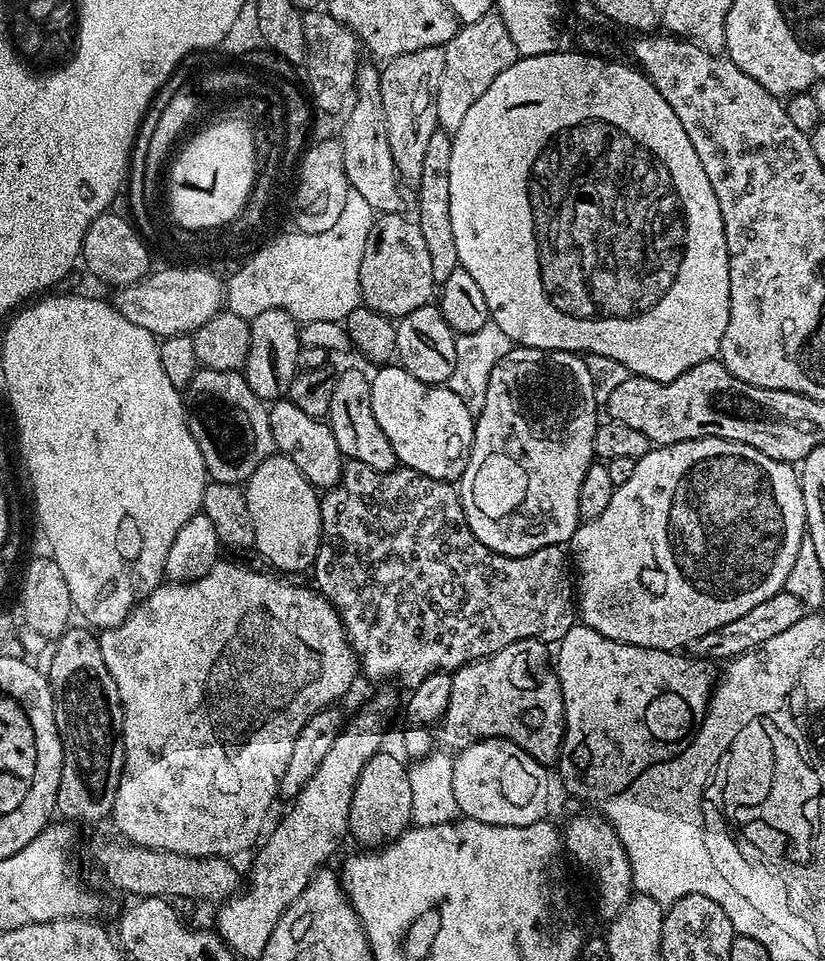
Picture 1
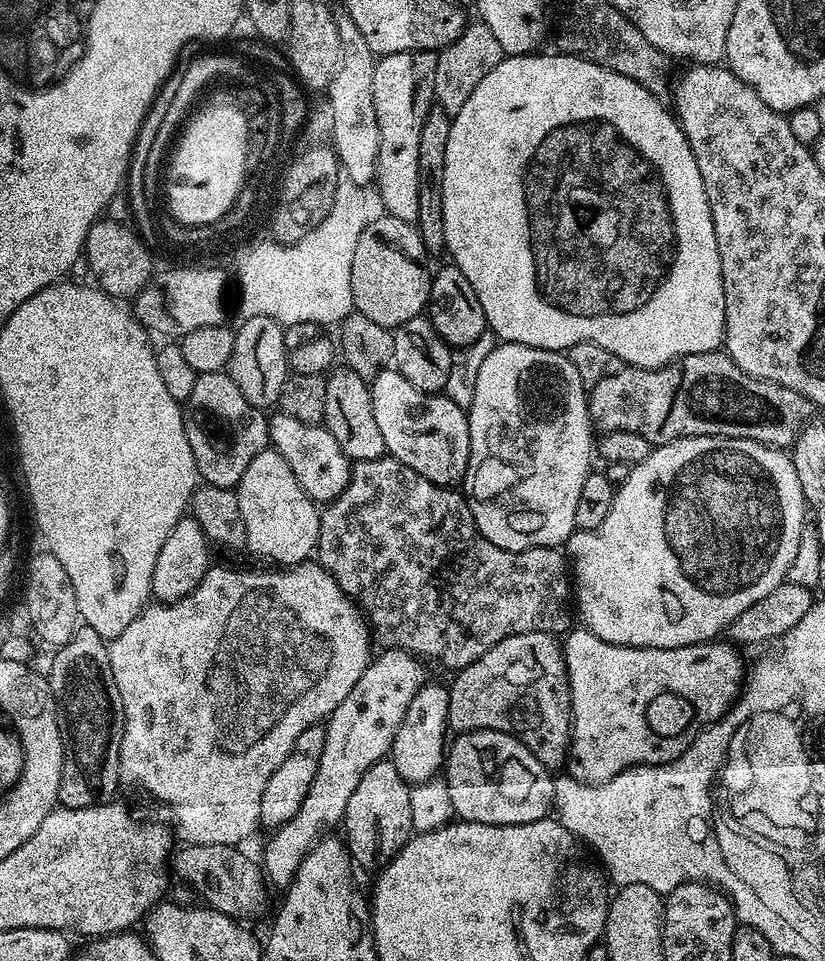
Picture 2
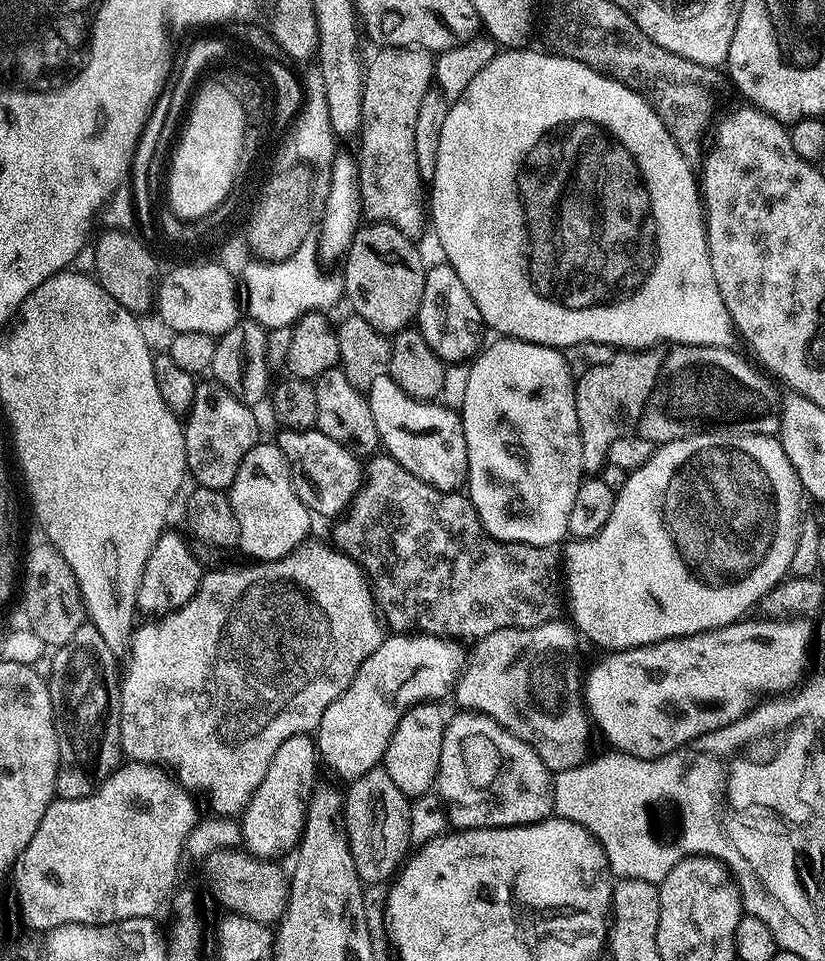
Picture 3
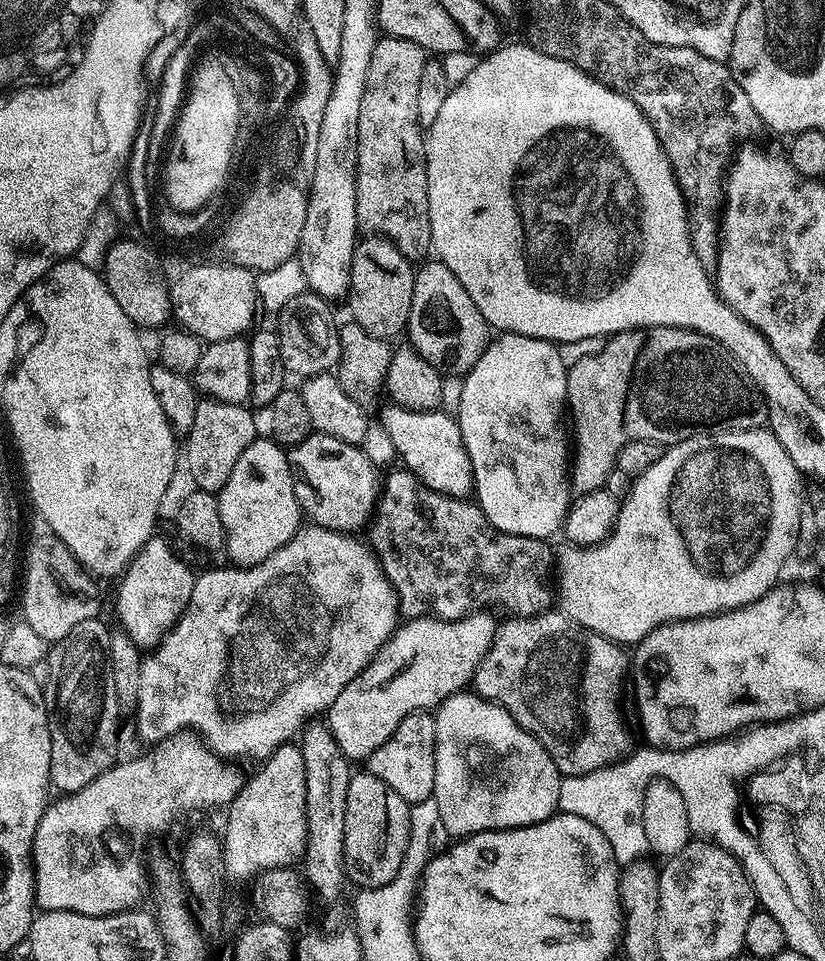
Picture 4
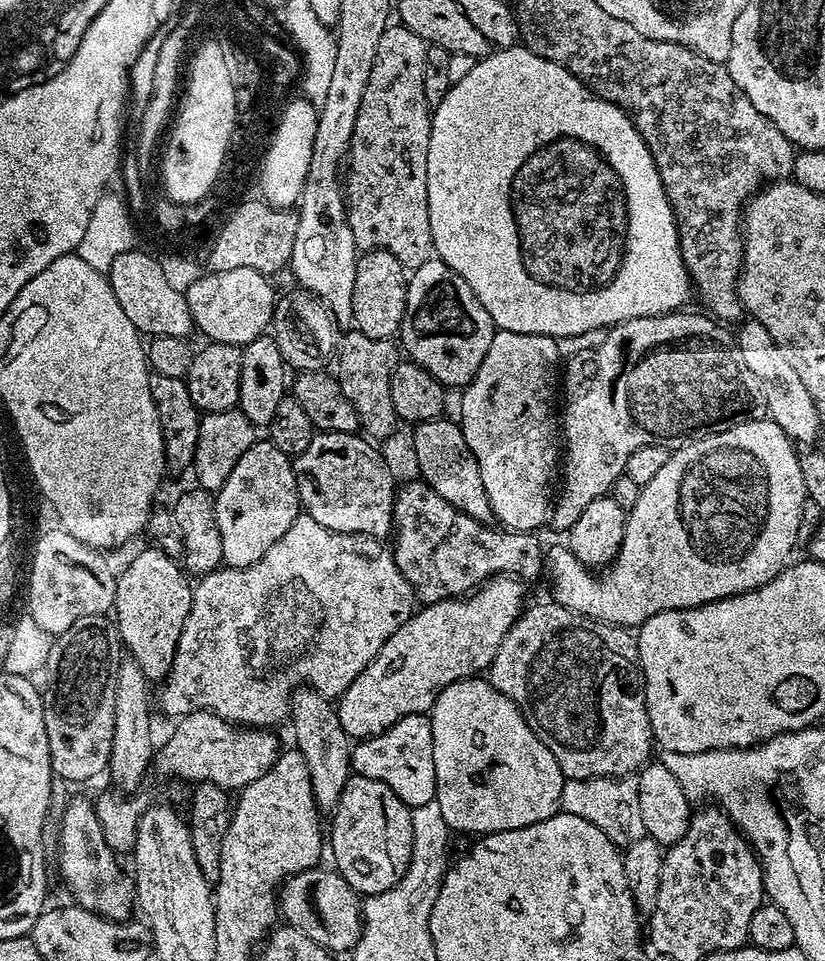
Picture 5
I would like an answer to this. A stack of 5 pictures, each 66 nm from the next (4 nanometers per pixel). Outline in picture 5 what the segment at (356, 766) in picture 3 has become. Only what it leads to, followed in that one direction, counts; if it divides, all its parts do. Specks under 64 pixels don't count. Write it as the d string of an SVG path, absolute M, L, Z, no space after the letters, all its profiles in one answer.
M501 574L485 580L479 588L467 593L463 598L440 600L437 604L425 604L419 610L413 611L407 622L398 630L394 630L394 634L390 634L386 646L378 650L370 666L366 666L366 670L362 670L358 678L354 678L354 682L350 682L347 690L339 696L335 705L336 717L342 722L345 734L349 738L376 736L394 726L394 722L404 716L427 713L441 690L454 681L466 680L483 673L491 665L498 646L502 646L502 638L506 638L510 626L514 626L514 622L526 607L524 588L525 581Z

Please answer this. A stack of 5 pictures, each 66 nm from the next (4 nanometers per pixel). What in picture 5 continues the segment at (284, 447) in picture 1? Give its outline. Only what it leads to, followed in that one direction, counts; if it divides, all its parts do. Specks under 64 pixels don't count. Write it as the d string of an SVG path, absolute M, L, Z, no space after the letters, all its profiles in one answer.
M324 430L313 435L310 446L306 446L304 453L295 457L296 495L300 497L301 509L310 518L314 518L314 522L318 522L326 530L360 532L364 536L377 538L387 537L387 532L389 535L393 531L392 503L396 501L398 484L397 481L392 481L392 472L375 447L379 448L356 432Z

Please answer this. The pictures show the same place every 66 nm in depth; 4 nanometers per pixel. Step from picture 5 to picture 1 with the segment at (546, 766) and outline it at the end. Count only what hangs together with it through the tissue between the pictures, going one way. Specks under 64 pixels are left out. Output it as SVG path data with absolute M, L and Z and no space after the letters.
M480 740L468 748L459 749L452 761L454 798L460 807L460 816L486 822L494 826L530 826L545 819L544 807L548 804L548 788L544 785L545 765L538 763L526 750L516 748L509 740Z

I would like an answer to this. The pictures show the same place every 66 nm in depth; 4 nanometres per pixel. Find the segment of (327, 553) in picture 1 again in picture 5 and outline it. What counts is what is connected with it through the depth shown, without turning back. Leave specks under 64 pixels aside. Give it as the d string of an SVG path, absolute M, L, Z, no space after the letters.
M415 478L409 484L401 483L396 489L396 501L392 503L392 527L396 541L391 541L390 547L398 570L410 582L415 599L421 605L437 604L440 600L450 600L463 597L477 589L485 580L494 576L507 574L525 582L531 582L544 571L545 549L540 548L539 535L531 532L514 532L505 530L483 520L470 518L470 514L462 514L442 494L434 491L423 479Z

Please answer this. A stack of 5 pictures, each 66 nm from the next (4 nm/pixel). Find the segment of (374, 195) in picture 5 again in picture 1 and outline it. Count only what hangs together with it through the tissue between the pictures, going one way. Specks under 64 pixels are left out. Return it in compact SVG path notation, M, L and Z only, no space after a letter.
M427 48L410 54L395 56L379 69L382 110L386 116L386 138L390 154L401 177L419 177L422 170L422 154L430 134L437 131L435 98L438 94L438 78L442 74L444 49Z

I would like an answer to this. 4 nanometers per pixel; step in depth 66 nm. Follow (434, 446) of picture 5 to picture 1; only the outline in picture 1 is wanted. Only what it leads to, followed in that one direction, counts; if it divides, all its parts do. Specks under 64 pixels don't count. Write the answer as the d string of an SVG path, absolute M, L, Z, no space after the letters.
M392 362L387 366L377 367L375 371L376 376L374 372L371 377L370 402L374 406L374 418L378 418L378 426L382 426L382 434L386 434L386 438L390 438L390 446L394 446L397 461L403 467L435 480L459 481L460 475L466 470L472 449L476 429L474 412L447 386L418 382L418 378L401 368L399 363Z

